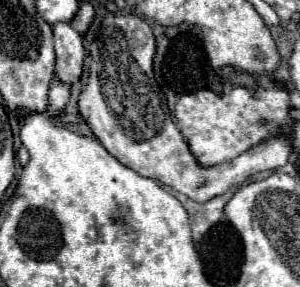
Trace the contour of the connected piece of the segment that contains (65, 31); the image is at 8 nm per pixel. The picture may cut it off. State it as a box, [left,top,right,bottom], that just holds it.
[52,23,86,87]

